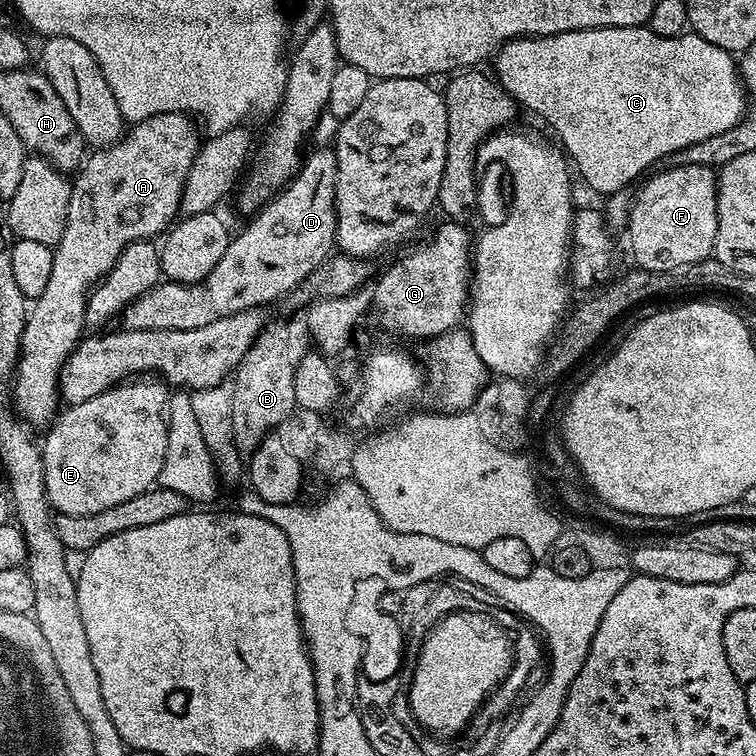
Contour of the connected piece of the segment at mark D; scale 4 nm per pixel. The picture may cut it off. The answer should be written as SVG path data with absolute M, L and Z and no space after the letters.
M320 146L315 149L317 152L309 151L303 157L300 168L296 171L296 175L288 181L287 185L275 193L255 213L256 216L240 233L233 235L226 246L226 254L222 254L222 258L218 261L218 266L214 266L214 270L210 270L210 274L206 274L206 278L197 284L173 284L171 282L161 282L156 287L149 290L146 294L142 294L132 304L127 304L122 313L124 319L123 327L127 330L198 330L198 326L210 326L210 322L218 322L218 318L226 318L230 314L238 314L242 310L250 310L251 308L263 309L264 304L272 304L275 300L283 298L287 292L292 292L300 283L307 281L317 268L321 267L327 261L328 257L333 255L336 248L336 179L338 178L338 162L336 161L336 153L331 147Z

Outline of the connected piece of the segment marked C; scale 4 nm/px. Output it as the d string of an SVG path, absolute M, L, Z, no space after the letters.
M641 26L583 28L553 36L522 36L501 47L494 57L495 64L495 79L505 92L517 105L525 104L556 131L555 139L574 165L579 179L581 176L604 198L625 191L632 186L628 184L635 185L656 166L651 164L667 156L675 157L676 153L708 138L726 134L726 130L740 123L746 111L746 89L740 80L737 57L695 34L659 36L651 28Z

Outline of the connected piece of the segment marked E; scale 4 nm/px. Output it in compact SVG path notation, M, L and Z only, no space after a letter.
M132 378L122 384L116 384L110 390L90 398L90 402L82 402L65 407L57 415L54 423L47 429L48 438L42 442L42 455L44 457L44 481L48 503L59 514L98 514L98 510L106 510L110 506L118 506L118 502L127 502L134 498L134 494L142 494L145 490L157 483L162 473L163 463L166 462L168 422L166 419L166 405L169 401L169 389L156 378Z

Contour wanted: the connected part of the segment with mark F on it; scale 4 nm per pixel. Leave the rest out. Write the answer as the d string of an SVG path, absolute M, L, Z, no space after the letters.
M701 164L671 167L665 172L653 171L639 185L640 193L635 193L632 213L628 215L626 233L632 256L636 259L635 267L646 272L676 272L680 268L688 268L709 259L716 247L717 173Z

